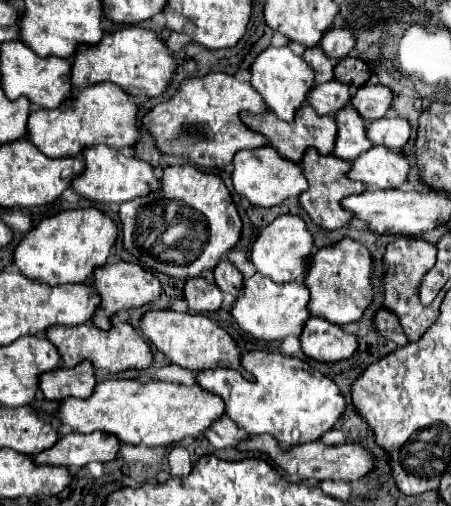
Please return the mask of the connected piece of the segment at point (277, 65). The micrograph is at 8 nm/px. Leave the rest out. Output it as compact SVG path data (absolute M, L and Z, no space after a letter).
M268 46L266 50L262 50L256 56L254 64L250 66L250 74L252 74L250 84L260 92L268 110L286 122L294 120L294 112L306 102L308 92L314 86L314 76L310 66L306 66L306 62L300 56L292 54L286 46L284 48Z

